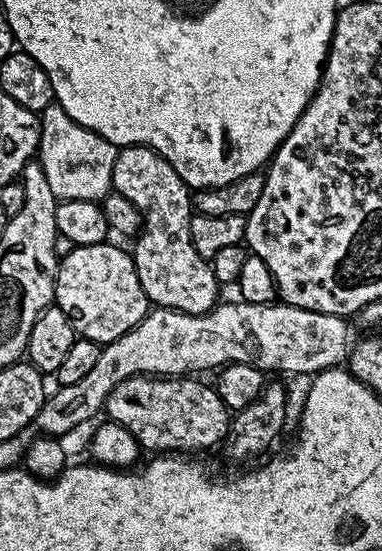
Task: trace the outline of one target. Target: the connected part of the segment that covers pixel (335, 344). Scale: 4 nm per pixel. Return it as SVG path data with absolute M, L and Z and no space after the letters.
M225 302L218 303L217 307L212 308L209 312L204 312L196 316L195 314L187 314L186 312L180 312L179 310L171 310L170 308L158 308L154 307L152 310L145 313L145 317L138 322L138 324L127 334L123 334L119 338L112 340L110 344L104 345L99 354L99 358L95 358L95 367L87 373L87 378L79 378L79 382L74 384L62 384L56 390L57 393L50 395L45 401L45 405L39 410L37 419L35 421L35 428L38 433L46 436L55 436L58 438L65 438L68 432L76 430L80 424L85 424L92 418L96 412L100 413L105 407L105 400L111 394L111 390L115 390L115 386L119 386L119 382L123 382L127 378L132 376L144 376L146 374L152 374L153 376L185 376L186 374L205 374L208 368L214 368L214 370L220 369L222 366L228 366L230 364L246 364L252 368L259 368L265 374L271 373L272 368L278 368L281 372L291 372L291 374L306 374L308 376L324 371L329 367L336 367L342 363L345 356L345 349L343 350L343 332L345 330L346 321L335 315L319 314L318 311L303 310L302 308L296 308L290 304L282 304L274 302L272 304L246 304L244 302L236 302L237 304L225 304Z

